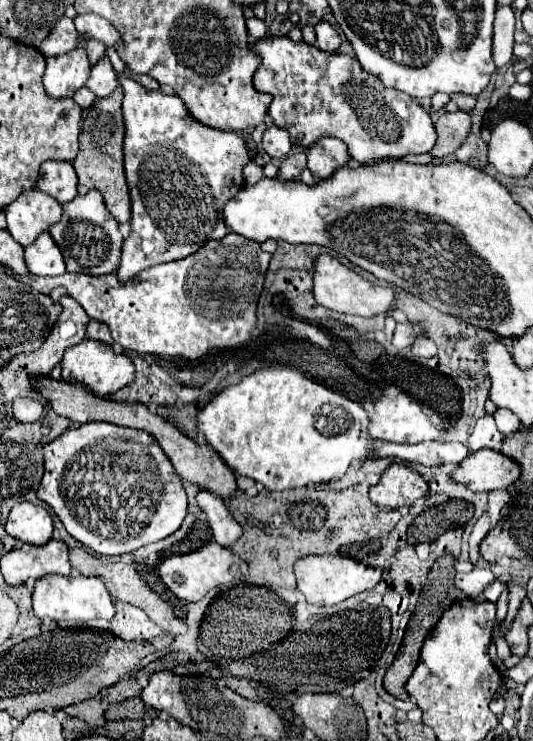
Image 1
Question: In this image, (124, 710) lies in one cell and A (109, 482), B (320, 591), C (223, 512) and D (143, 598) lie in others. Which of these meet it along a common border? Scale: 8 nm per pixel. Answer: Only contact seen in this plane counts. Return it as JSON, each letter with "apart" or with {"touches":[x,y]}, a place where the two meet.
{"A":"apart","B":"apart","C":"apart","D":"apart"}

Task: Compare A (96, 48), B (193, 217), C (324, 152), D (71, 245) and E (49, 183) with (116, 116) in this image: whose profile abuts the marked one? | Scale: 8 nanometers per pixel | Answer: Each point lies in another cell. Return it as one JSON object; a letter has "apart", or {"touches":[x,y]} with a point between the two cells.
{"A":"apart","B":{"touches":[123,151]},"C":"apart","D":{"touches":[104,202]},"E":{"touches":[77,177]}}

